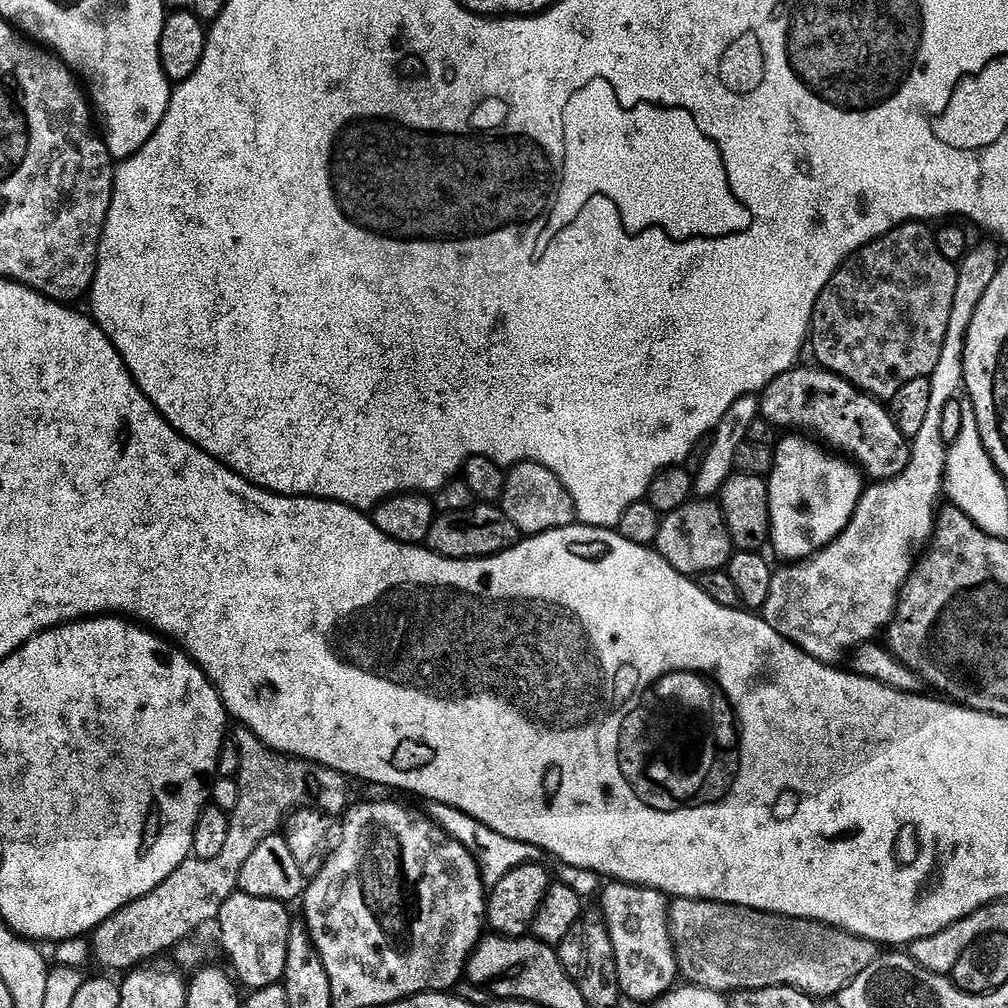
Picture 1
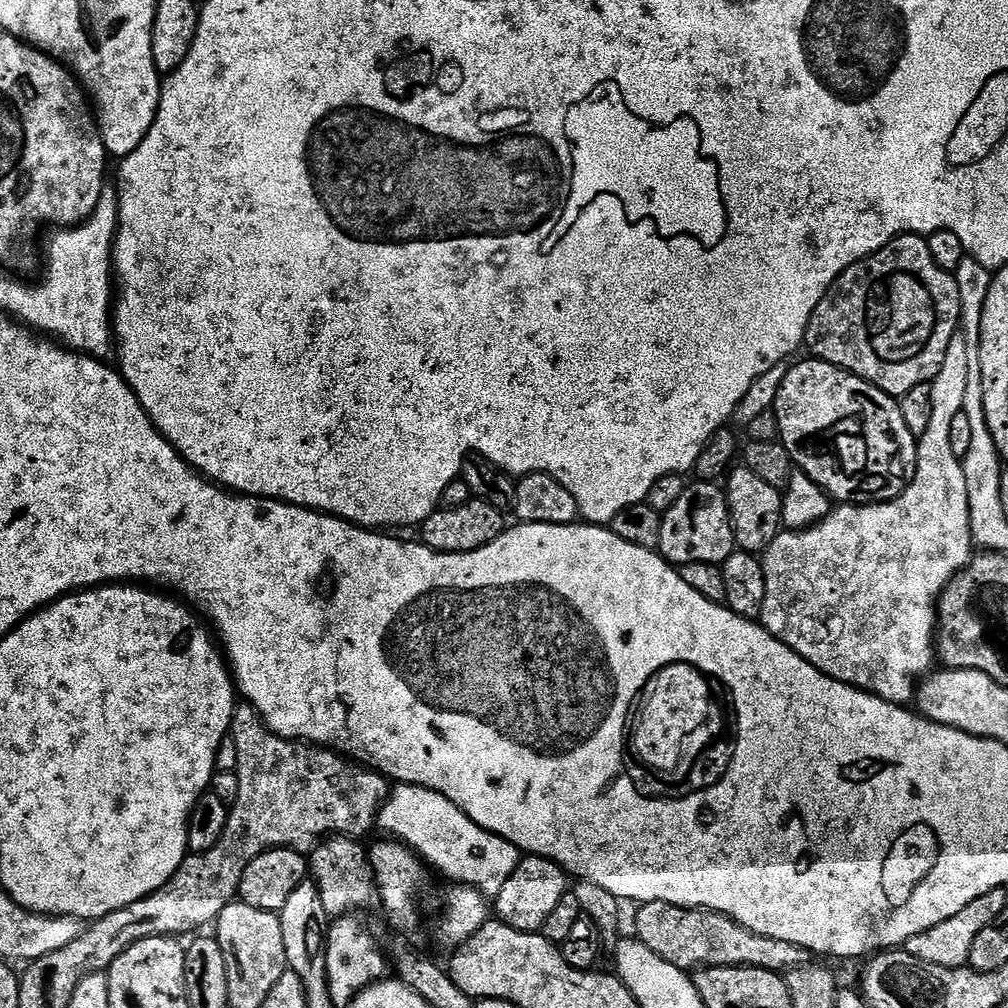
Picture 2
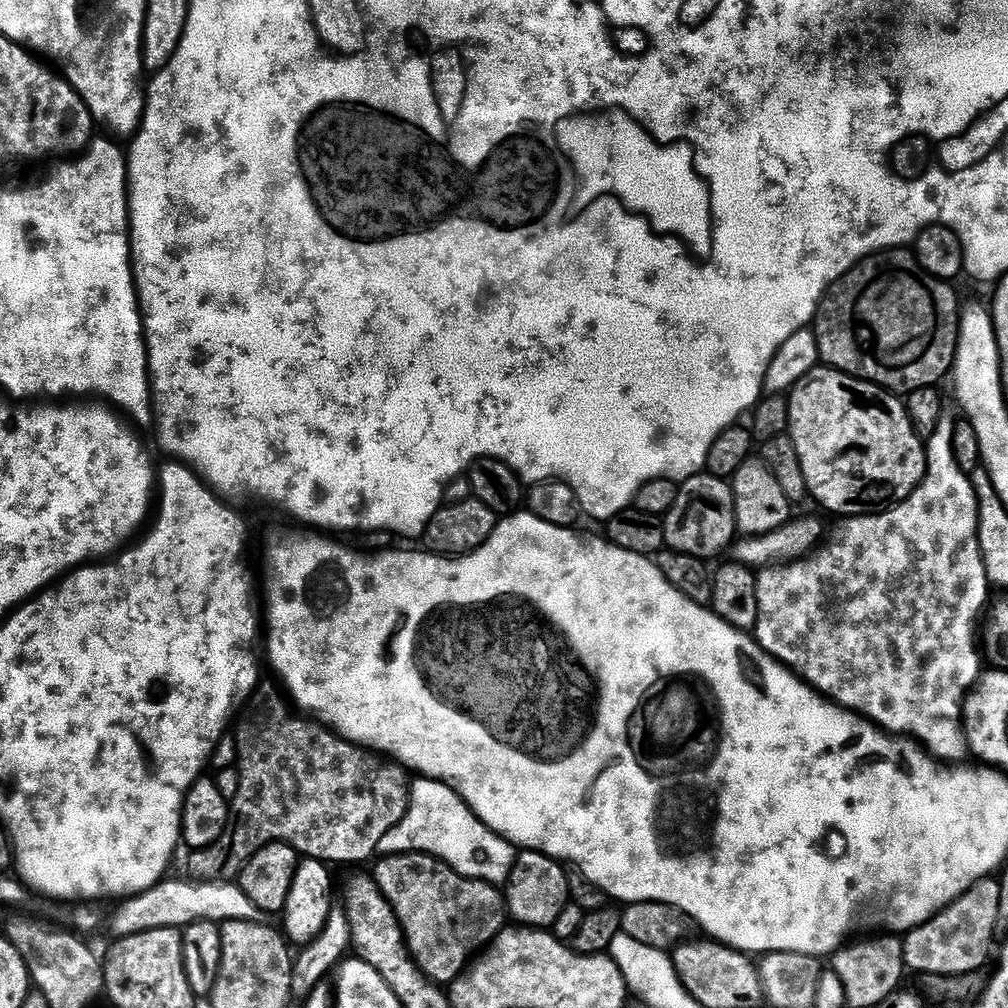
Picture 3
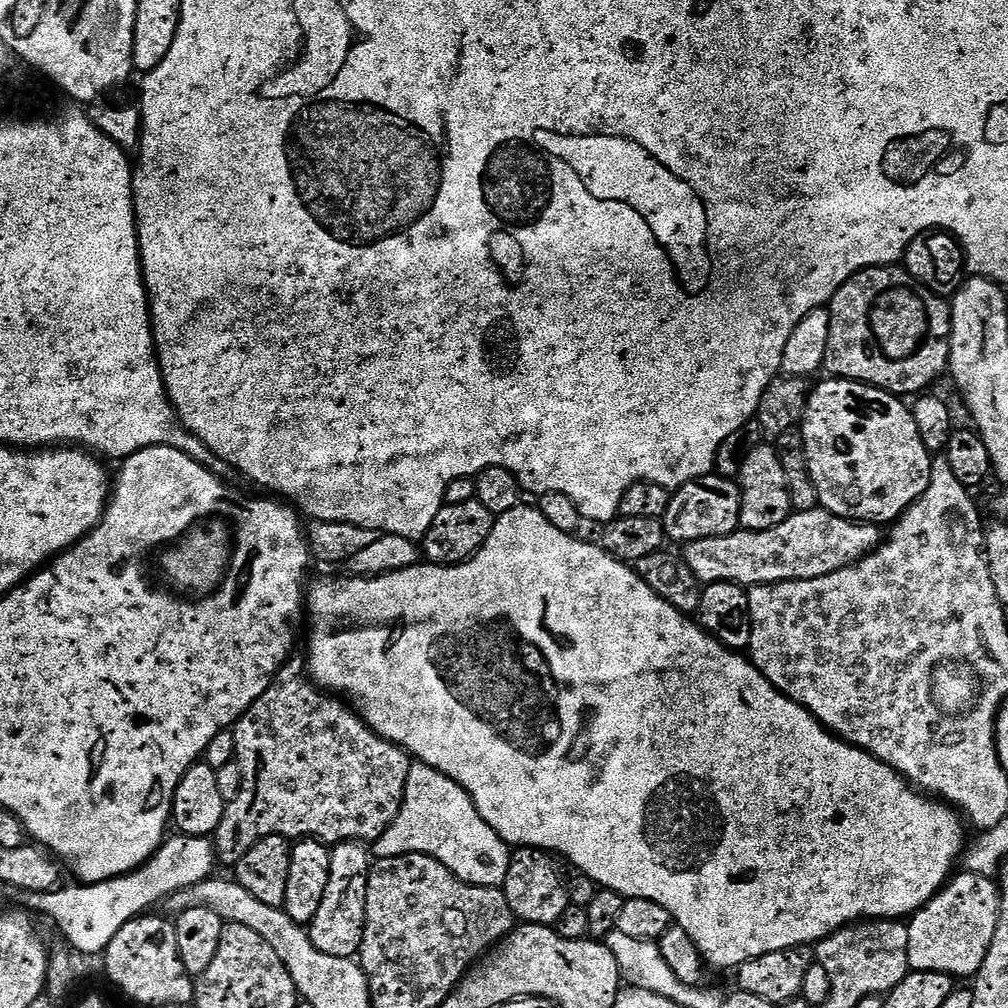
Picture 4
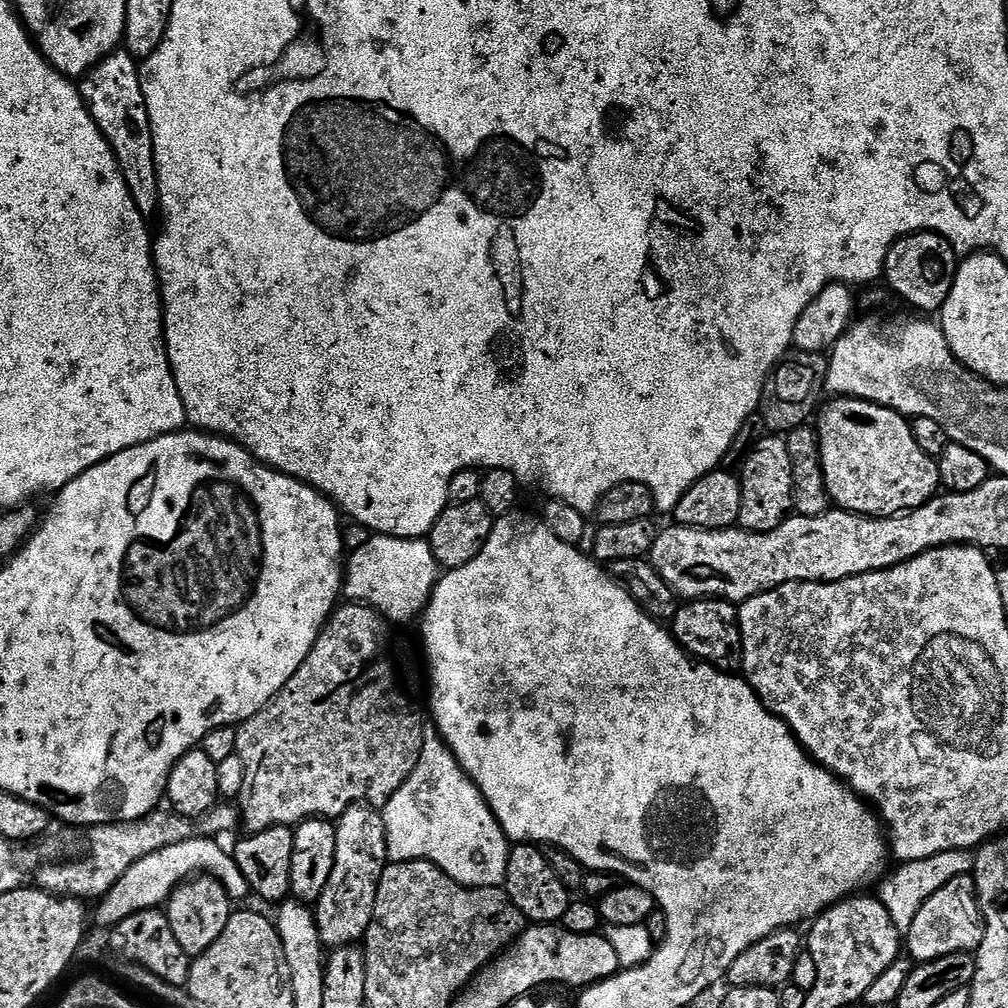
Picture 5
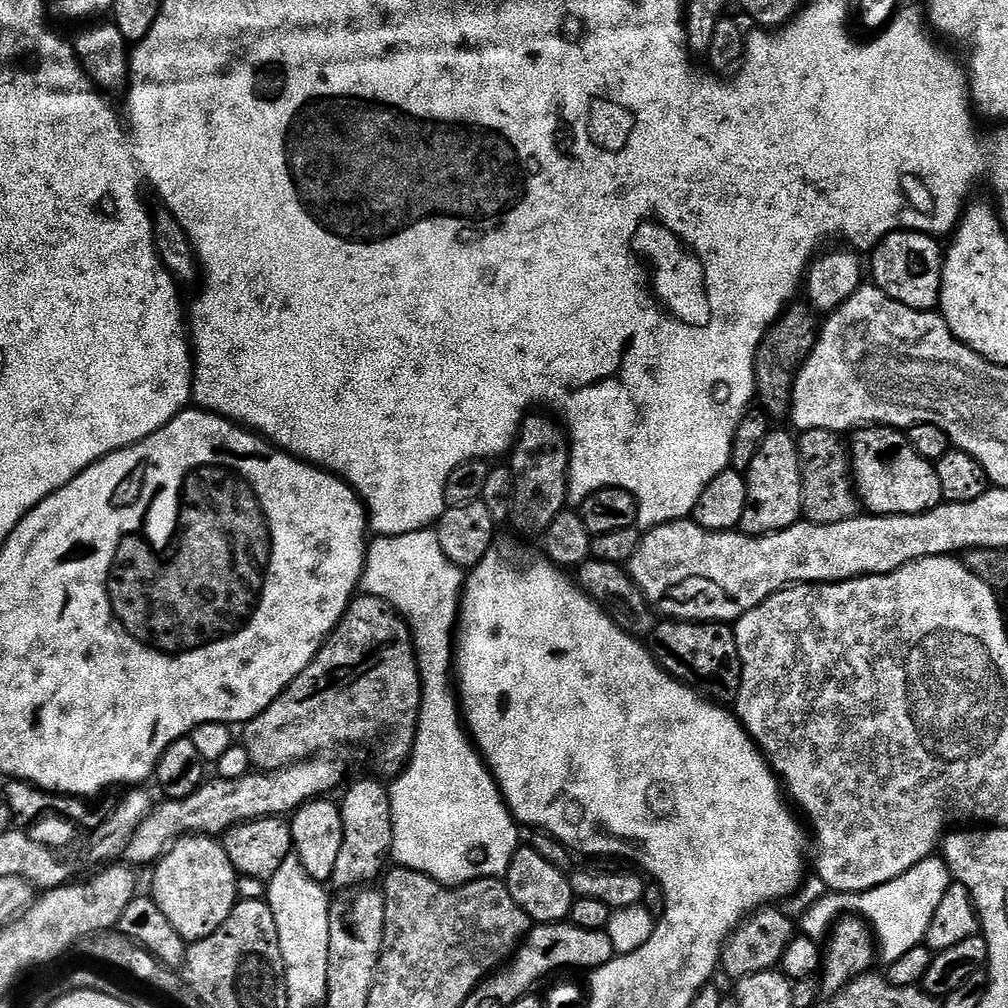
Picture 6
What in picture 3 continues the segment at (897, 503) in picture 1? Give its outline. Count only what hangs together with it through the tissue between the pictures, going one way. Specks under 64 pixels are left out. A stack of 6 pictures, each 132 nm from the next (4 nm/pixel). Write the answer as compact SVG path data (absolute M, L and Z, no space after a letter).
M946 410L940 415L938 430L926 441L928 453L928 473L901 504L894 504L871 516L849 516L839 521L840 525L832 532L828 545L821 552L813 551L803 558L769 566L756 572L758 582L758 622L754 629L754 639L760 647L782 664L787 664L800 679L815 688L821 696L835 700L844 708L864 716L874 724L893 734L903 734L927 748L931 755L945 762L960 762L969 755L968 737L962 731L962 701L966 693L975 685L981 675L980 656L976 653L978 642L972 638L978 612L985 609L990 581L984 565L984 555L980 549L980 507L976 491L969 473L963 472L955 460L954 442L957 417Z

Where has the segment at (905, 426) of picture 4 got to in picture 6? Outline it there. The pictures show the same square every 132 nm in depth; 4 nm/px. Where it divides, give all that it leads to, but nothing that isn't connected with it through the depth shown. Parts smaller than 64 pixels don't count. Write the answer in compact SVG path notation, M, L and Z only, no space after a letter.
M887 426L857 428L851 433L847 446L852 458L856 495L869 513L877 516L913 516L929 512L941 504L943 492L935 463L922 458L903 431Z

